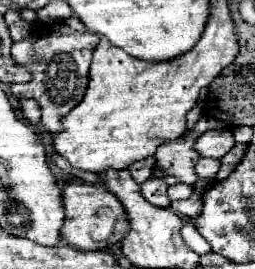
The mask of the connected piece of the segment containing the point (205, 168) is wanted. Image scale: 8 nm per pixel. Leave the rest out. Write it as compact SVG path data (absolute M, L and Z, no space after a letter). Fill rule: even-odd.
M202 157L202 159L198 161L198 165L194 167L196 175L198 175L200 179L204 179L204 181L216 179L218 169L220 169L220 161L218 161L218 159L206 159L206 157Z

